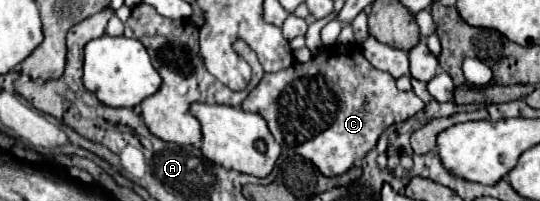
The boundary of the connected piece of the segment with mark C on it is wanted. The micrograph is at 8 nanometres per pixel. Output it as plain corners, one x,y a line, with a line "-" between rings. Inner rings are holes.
336,45
314,55
308,63
292,63
288,69
266,73
262,81
242,101
242,109
262,115
270,127
270,133
280,145
288,145
298,155
310,159
322,175
336,177
348,171
358,159
364,159
364,155
376,145
380,135
390,125
406,121
408,117
422,111
424,101
414,91
400,91
392,75
372,67
364,59
360,45
-
314,115
320,117
316,125
312,121

